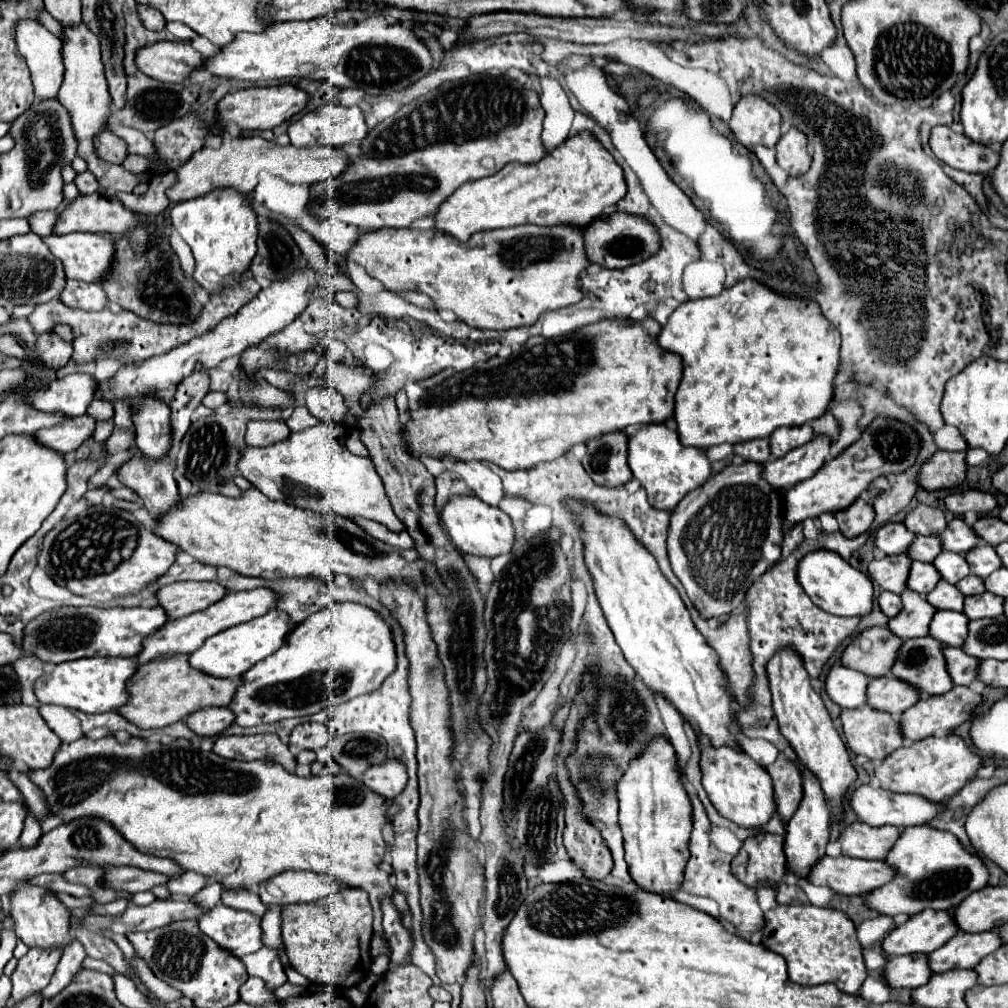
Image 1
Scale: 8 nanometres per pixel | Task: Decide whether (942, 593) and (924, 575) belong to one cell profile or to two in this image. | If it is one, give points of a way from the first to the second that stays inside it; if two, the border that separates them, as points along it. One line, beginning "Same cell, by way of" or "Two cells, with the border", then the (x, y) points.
Two cells, with the border (925, 597), (927, 597), (927, 594), (929, 594), (929, 592), (933, 591), (933, 588), (939, 583), (939, 580), (942, 579)

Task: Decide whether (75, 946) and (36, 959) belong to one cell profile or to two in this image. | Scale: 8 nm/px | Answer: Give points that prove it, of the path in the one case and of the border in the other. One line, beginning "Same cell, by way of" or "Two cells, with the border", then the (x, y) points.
Two cells, with the border (41, 991), (49, 985), (59, 965), (63, 948)

